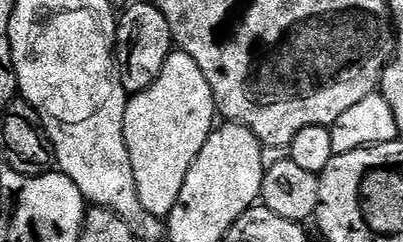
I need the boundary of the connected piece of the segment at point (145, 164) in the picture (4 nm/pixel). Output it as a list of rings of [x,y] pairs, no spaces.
[[[180,50],[170,52],[167,62],[163,62],[159,78],[155,78],[155,82],[147,86],[147,90],[129,96],[129,105],[125,108],[123,134],[127,142],[127,154],[131,154],[135,190],[139,190],[139,202],[143,202],[143,210],[147,210],[147,214],[168,217],[169,211],[179,198],[179,190],[183,188],[183,178],[187,170],[191,170],[199,150],[203,150],[203,142],[207,142],[213,132],[213,116],[217,115],[217,103],[213,101],[207,78],[203,78],[203,70],[199,70],[199,65],[195,63],[195,58],[191,58],[191,54]]]

